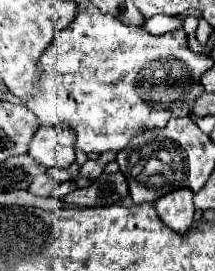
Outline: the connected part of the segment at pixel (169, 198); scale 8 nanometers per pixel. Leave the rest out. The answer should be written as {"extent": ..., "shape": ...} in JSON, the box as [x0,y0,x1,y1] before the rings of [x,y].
{"extent":[155,187,195,233],"shape":[[[187,187],[165,193],[155,201],[155,207],[159,219],[177,233],[185,233],[193,223],[193,213],[195,213],[193,191],[189,191]]]}

